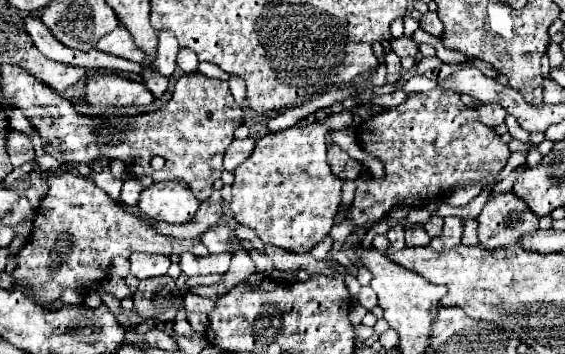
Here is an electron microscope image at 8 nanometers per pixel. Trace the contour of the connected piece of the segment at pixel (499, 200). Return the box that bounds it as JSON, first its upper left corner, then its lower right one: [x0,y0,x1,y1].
[478,190,538,250]

